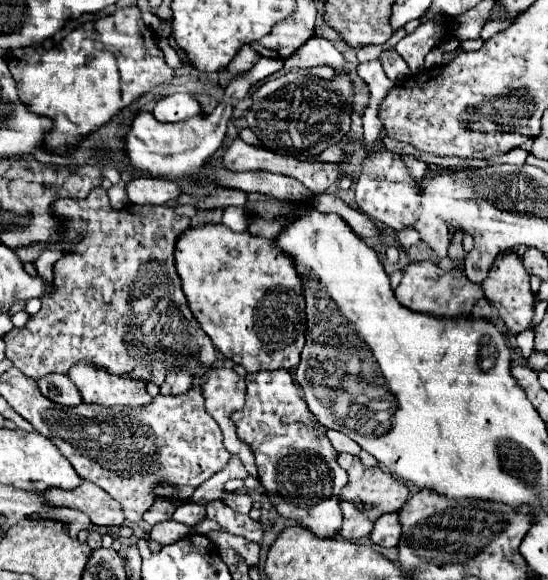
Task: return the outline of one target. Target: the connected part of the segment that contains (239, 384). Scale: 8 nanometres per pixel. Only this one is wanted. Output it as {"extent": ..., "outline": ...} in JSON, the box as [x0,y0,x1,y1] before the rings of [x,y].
{"extent":[201,368,257,478],"outline":[[[211,368],[207,372],[207,380],[203,382],[201,390],[203,390],[203,398],[205,398],[205,410],[213,416],[213,420],[219,424],[219,428],[221,428],[221,432],[225,436],[225,440],[223,440],[225,448],[243,462],[249,476],[257,478],[257,466],[253,462],[253,452],[249,452],[249,448],[241,444],[241,440],[237,438],[237,432],[235,432],[235,424],[229,418],[231,412],[241,410],[241,406],[245,404],[245,378],[241,374],[237,374],[235,370],[231,370],[231,368]]]}

